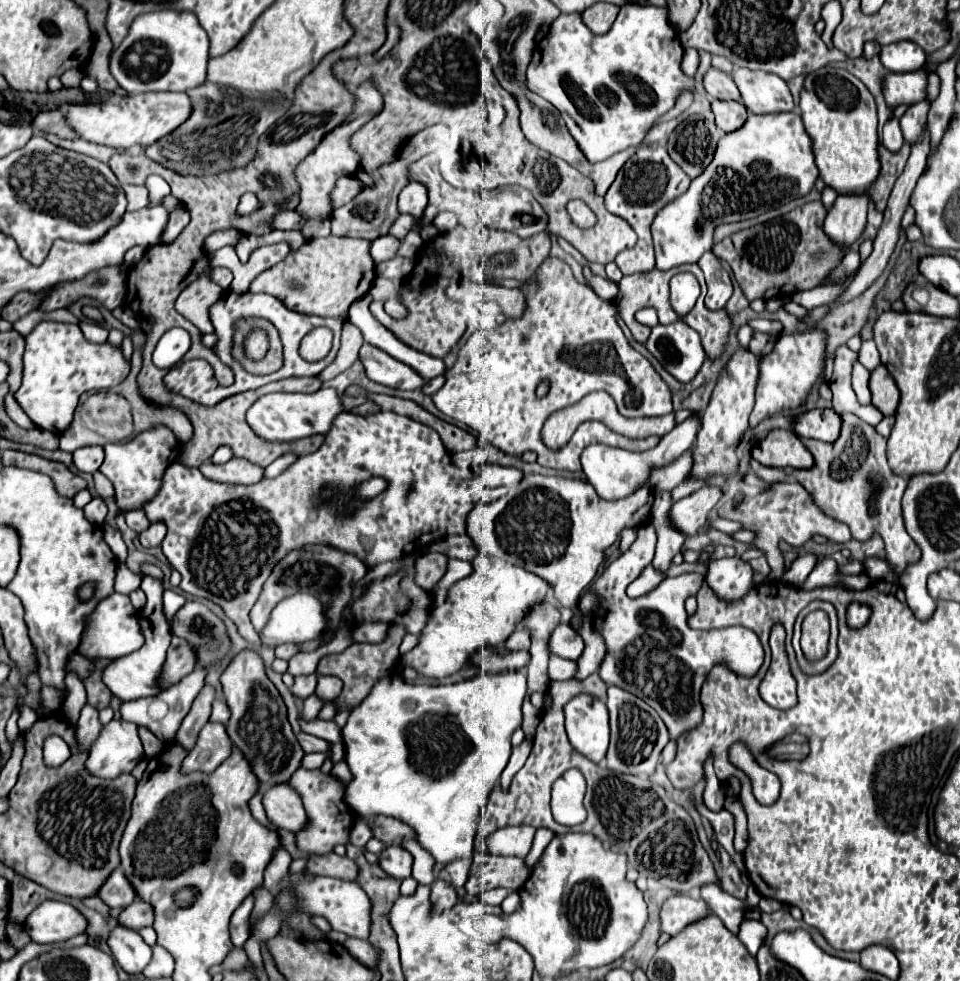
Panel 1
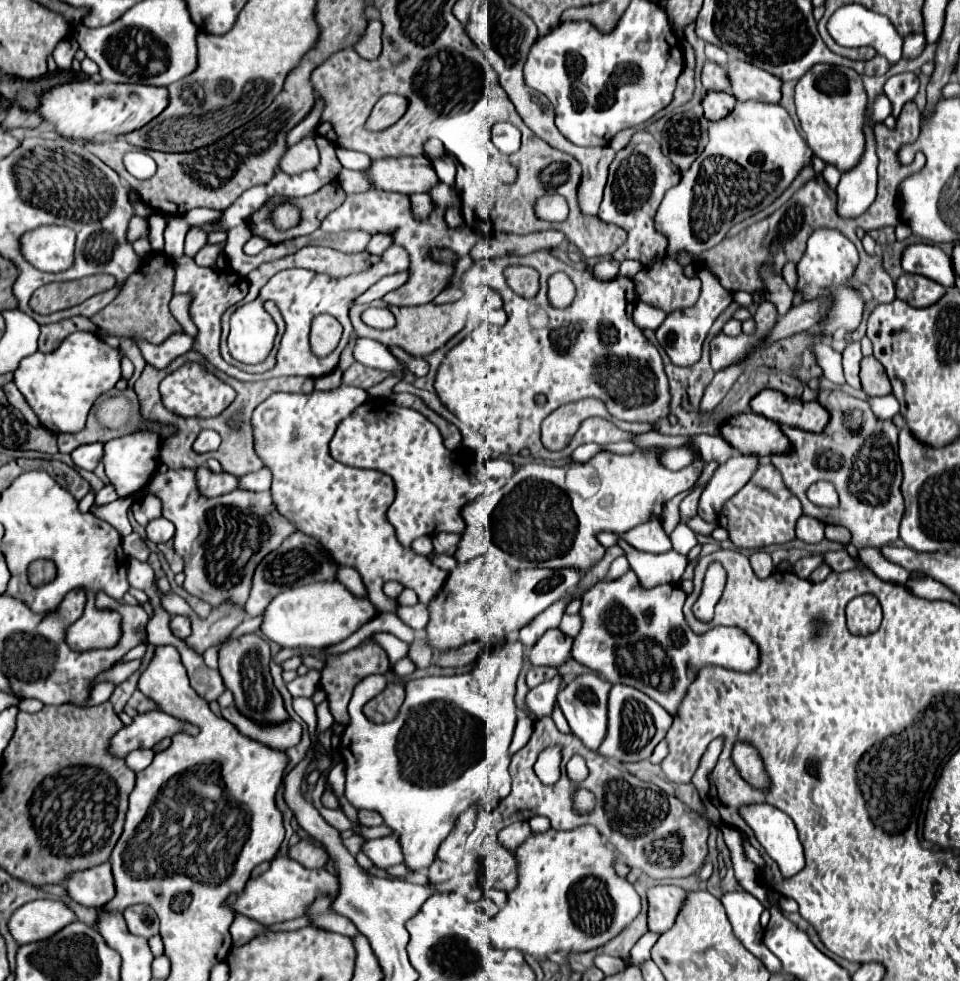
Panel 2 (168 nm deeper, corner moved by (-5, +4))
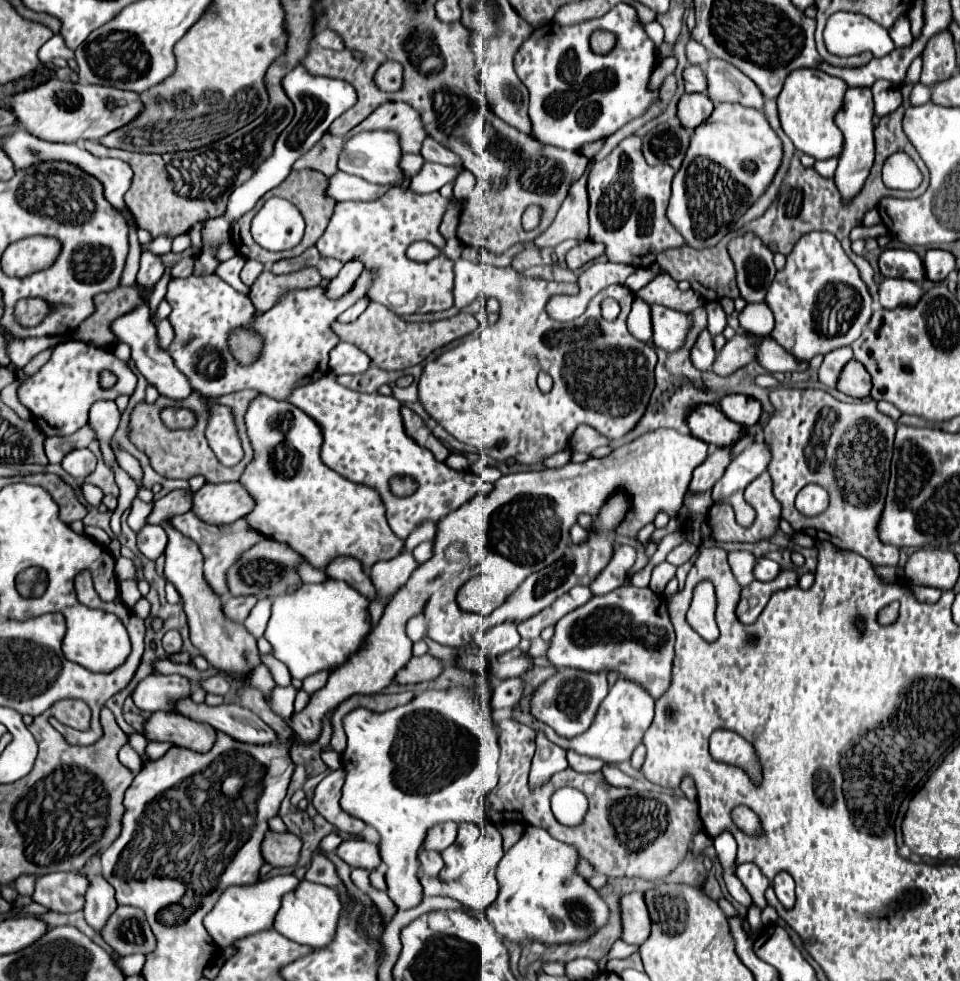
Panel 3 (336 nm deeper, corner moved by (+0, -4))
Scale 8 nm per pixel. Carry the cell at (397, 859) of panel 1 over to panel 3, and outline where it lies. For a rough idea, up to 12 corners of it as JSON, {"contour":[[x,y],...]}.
{"contour":[[346,840],[336,854],[352,868],[374,870],[382,864],[372,842]]}

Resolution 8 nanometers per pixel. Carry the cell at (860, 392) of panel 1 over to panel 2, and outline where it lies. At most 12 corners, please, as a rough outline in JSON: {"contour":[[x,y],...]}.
{"contour":[[849,342],[841,352],[845,380],[859,384],[859,362],[863,358],[859,342]]}

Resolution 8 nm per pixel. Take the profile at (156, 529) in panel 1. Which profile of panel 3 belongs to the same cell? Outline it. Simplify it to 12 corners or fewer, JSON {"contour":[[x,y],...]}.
{"contour":[[148,524],[138,532],[138,548],[150,560],[164,552],[168,536]]}

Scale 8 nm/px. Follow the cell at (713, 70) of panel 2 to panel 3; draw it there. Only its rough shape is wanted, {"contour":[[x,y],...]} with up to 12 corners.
{"contour":[[700,66],[684,70],[686,92],[706,92],[706,72]]}

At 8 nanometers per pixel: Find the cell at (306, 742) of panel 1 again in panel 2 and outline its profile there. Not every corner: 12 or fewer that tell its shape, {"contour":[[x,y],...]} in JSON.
{"contour":[[235,706],[221,708],[241,734],[267,744],[287,750],[301,740],[301,726],[295,720],[279,726],[255,726],[243,718]]}

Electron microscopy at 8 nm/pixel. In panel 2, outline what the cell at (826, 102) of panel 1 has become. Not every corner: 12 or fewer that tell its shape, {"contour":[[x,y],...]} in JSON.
{"contour":[[815,64],[795,86],[807,146],[841,172],[865,150],[861,76]]}

